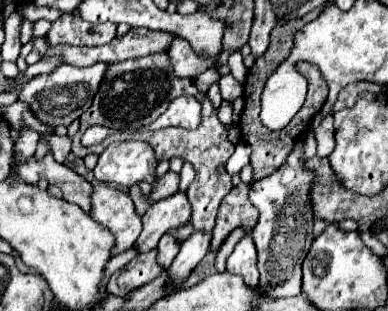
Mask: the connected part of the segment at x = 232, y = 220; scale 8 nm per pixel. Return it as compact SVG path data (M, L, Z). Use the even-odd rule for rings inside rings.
M240 182L224 198L224 202L220 206L220 212L218 212L218 220L216 220L214 232L212 232L212 244L210 244L212 252L218 250L218 246L224 242L224 238L232 230L242 228L244 232L250 232L256 226L258 210L250 204L248 190L250 190L250 184Z

